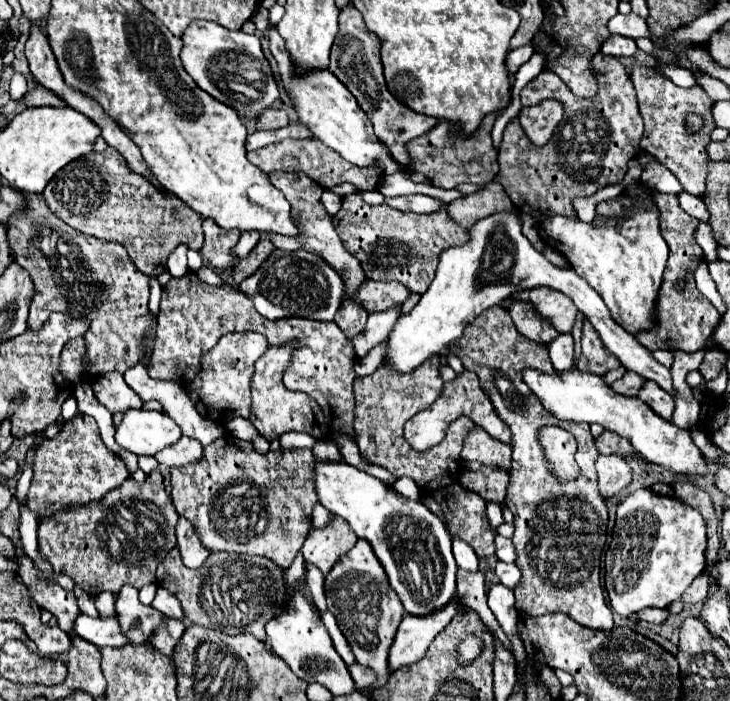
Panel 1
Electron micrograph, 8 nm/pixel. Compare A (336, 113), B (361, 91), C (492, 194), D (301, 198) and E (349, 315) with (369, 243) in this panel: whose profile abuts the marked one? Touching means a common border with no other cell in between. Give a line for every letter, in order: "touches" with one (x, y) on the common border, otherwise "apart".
A: apart
B: apart
C: touches (454, 220)
D: touches (347, 249)
E: apart

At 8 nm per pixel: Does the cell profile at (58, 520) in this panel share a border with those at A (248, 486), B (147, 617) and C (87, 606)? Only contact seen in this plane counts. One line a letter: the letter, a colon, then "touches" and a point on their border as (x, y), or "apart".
A: touches (174, 505)
B: touches (128, 584)
C: touches (84, 590)

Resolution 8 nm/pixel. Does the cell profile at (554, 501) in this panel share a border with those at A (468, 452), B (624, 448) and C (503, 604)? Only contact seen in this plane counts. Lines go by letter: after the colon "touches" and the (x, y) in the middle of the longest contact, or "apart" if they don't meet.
A: touches (510, 456)
B: touches (596, 446)
C: touches (514, 602)

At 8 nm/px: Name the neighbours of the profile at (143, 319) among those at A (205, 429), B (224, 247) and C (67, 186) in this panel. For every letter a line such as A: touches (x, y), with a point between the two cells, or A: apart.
A: touches (132, 366)
B: apart
C: touches (94, 236)

